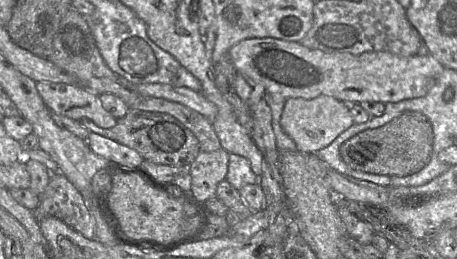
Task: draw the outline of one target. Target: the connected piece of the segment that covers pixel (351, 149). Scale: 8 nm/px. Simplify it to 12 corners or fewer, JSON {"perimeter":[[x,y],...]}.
{"perimeter":[[407,111],[340,147],[353,170],[409,176],[432,155],[429,119]]}

